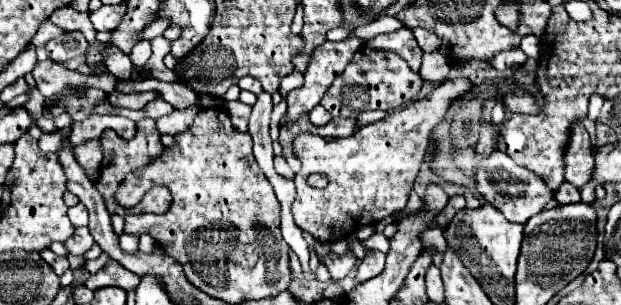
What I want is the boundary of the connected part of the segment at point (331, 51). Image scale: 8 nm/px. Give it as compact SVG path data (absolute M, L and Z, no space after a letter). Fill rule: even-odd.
M348 36L342 42L324 42L314 50L304 72L304 86L286 96L288 120L296 120L302 112L310 112L316 104L320 104L334 78L344 72L346 64L360 46L362 38Z

